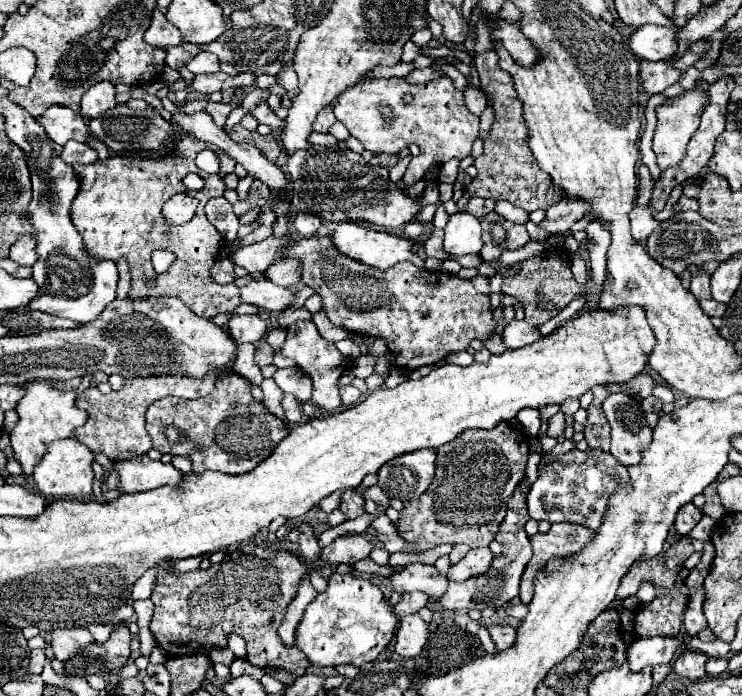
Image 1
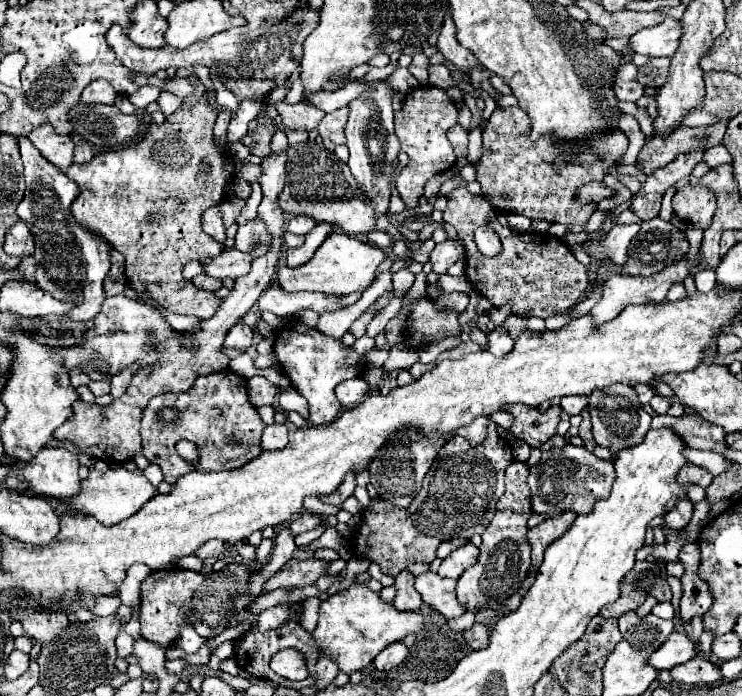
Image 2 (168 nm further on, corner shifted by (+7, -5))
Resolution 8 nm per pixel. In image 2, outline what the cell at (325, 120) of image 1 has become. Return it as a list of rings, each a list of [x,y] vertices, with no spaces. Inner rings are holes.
[[[279,102],[275,108],[281,116],[283,126],[289,130],[315,130],[317,124],[321,122],[321,118],[325,116],[323,110],[315,108],[313,104],[303,104],[303,102],[299,102],[295,106]]]

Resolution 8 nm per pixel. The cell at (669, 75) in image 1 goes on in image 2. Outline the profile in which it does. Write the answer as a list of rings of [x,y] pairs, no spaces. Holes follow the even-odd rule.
[[[627,62],[619,68],[617,72],[617,80],[615,80],[615,94],[619,100],[627,100],[627,102],[637,102],[647,86],[643,86],[637,80],[637,66]]]

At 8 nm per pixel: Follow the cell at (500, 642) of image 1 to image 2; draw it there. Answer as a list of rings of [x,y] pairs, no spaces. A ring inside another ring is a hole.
[[[473,624],[469,630],[465,630],[465,640],[469,642],[469,646],[473,650],[481,650],[485,646],[489,646],[489,628],[485,624]]]

